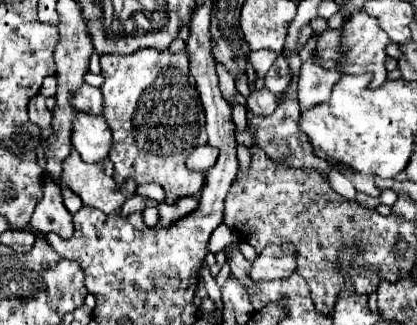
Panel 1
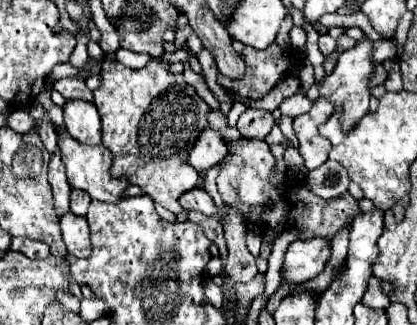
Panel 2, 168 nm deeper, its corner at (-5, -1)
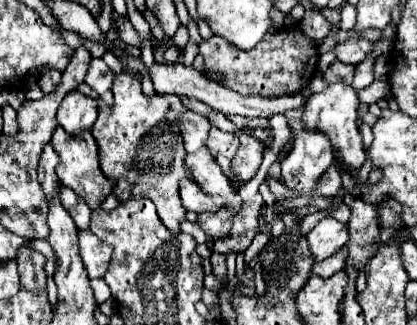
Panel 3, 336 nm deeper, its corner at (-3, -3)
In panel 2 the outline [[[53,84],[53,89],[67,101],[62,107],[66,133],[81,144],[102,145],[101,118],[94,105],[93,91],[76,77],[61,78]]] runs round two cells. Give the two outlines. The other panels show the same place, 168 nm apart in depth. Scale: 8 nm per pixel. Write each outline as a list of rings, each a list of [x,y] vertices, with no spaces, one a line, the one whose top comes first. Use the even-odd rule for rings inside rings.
[[[66,77],[54,81],[53,84],[53,89],[60,92],[65,100],[84,100],[94,103],[93,91],[87,88],[82,79]]]
[[[66,100],[62,107],[66,133],[81,144],[102,145],[102,125],[94,103],[84,100]]]

